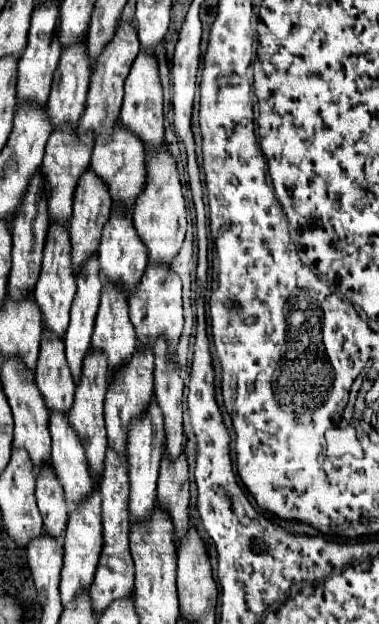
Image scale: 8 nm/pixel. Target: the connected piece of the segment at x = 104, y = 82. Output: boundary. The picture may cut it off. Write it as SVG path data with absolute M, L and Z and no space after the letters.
M119 21L117 23L117 31L113 35L113 39L105 45L105 51L101 51L101 55L97 57L93 75L91 75L91 85L89 85L89 93L87 93L87 103L85 103L85 111L81 115L79 121L79 131L93 131L95 135L109 135L111 123L119 117L119 109L121 109L121 101L123 101L123 83L129 75L129 69L139 53L141 45L137 39L137 31L133 27L133 23L127 21Z

